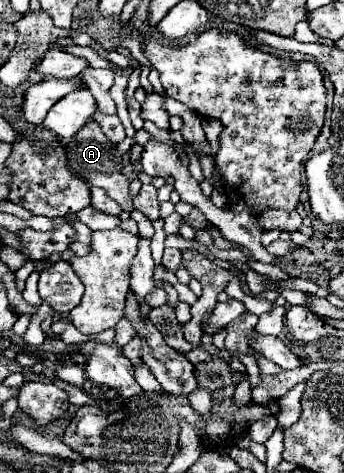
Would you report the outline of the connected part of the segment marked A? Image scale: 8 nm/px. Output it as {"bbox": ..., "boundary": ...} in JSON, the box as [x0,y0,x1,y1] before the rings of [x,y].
{"bbox":[68,121,134,211],"boundary":[[[90,121],[88,125],[84,125],[84,129],[80,129],[80,133],[76,133],[76,137],[72,137],[72,141],[68,145],[68,161],[70,161],[72,169],[76,169],[76,173],[88,177],[90,185],[102,187],[108,193],[108,197],[118,195],[116,201],[124,211],[134,211],[132,195],[130,195],[130,181],[122,173],[122,167],[124,167],[122,155],[106,139],[106,135],[102,133],[102,127],[96,121]]]}

